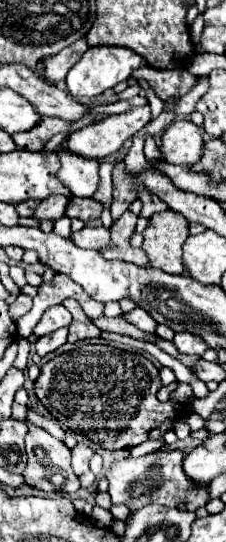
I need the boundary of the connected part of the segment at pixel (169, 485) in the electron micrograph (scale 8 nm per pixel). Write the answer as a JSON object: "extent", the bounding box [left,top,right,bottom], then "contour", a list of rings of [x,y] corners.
{"extent":[106,451,208,511],"contour":[[[156,451],[144,457],[128,457],[122,461],[114,461],[110,471],[106,473],[106,479],[110,483],[108,493],[112,497],[114,505],[126,505],[128,509],[140,509],[150,503],[158,503],[164,507],[176,507],[178,503],[186,503],[188,511],[196,511],[198,507],[208,503],[208,491],[204,489],[192,489],[188,485],[188,477],[184,477],[182,471],[182,453],[180,451]]]}

